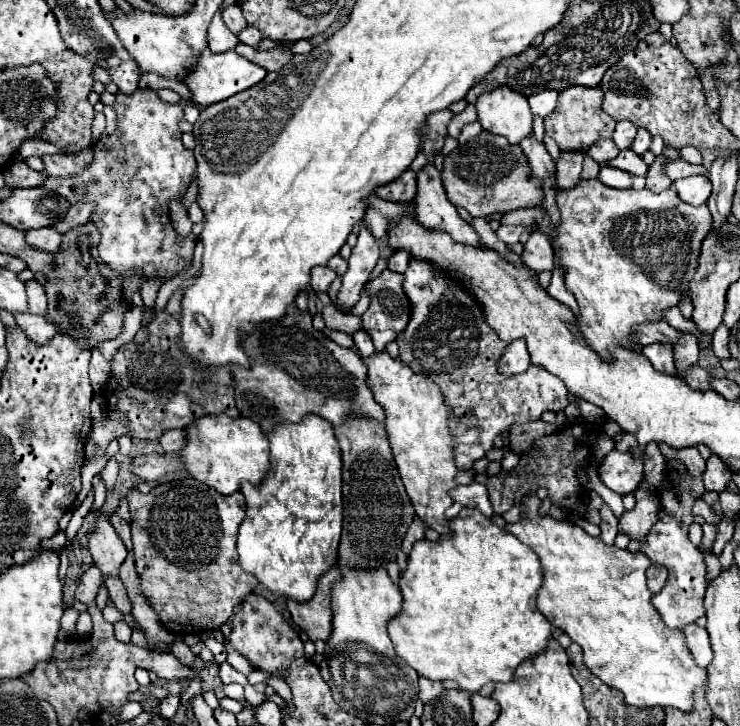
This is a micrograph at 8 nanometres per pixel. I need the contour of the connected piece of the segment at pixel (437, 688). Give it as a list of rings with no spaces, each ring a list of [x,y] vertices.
[[[420,677],[420,699],[422,699],[424,703],[432,701],[434,697],[438,697],[442,691],[444,691],[444,685],[442,685],[442,683],[430,681],[430,679],[426,679],[426,677]]]

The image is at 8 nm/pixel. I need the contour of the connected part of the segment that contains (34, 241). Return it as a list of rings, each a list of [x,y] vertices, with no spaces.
[[[50,227],[26,231],[26,243],[34,245],[34,249],[46,249],[48,253],[56,253],[60,251],[60,241],[62,241],[62,235]]]

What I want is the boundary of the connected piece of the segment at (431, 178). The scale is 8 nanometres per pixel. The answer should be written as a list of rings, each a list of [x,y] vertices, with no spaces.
[[[434,163],[426,165],[426,169],[418,173],[418,193],[414,197],[414,211],[416,219],[424,227],[442,229],[450,233],[454,241],[466,245],[480,245],[476,231],[460,219],[456,207],[448,201],[440,181],[440,171],[434,167]]]

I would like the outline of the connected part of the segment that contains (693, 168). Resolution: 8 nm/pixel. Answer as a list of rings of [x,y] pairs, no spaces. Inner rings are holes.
[[[674,159],[674,161],[666,161],[664,173],[672,181],[678,181],[678,179],[690,177],[690,175],[708,175],[708,169],[702,167],[702,165],[690,165],[690,163],[682,161],[682,159]]]

